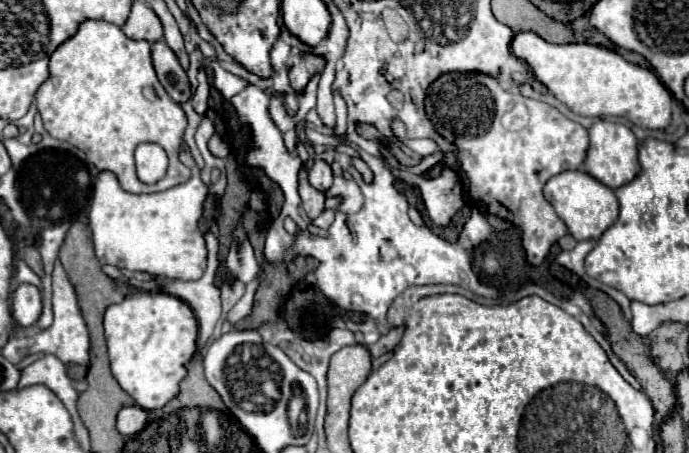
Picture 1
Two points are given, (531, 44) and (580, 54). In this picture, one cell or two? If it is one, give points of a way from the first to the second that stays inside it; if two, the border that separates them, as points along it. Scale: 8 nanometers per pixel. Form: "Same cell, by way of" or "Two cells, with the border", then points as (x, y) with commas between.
Same cell, by way of (554, 52)

